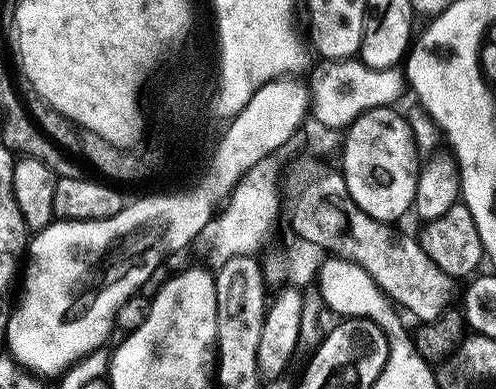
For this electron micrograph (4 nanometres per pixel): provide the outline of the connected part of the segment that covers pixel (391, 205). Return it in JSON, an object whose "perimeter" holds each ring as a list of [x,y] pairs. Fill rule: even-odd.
{"perimeter":[[[394,107],[371,108],[360,113],[346,128],[341,140],[343,148],[343,181],[347,183],[353,202],[375,220],[399,222],[412,211],[415,185],[421,167],[415,161],[417,140],[408,117],[398,116]]]}

